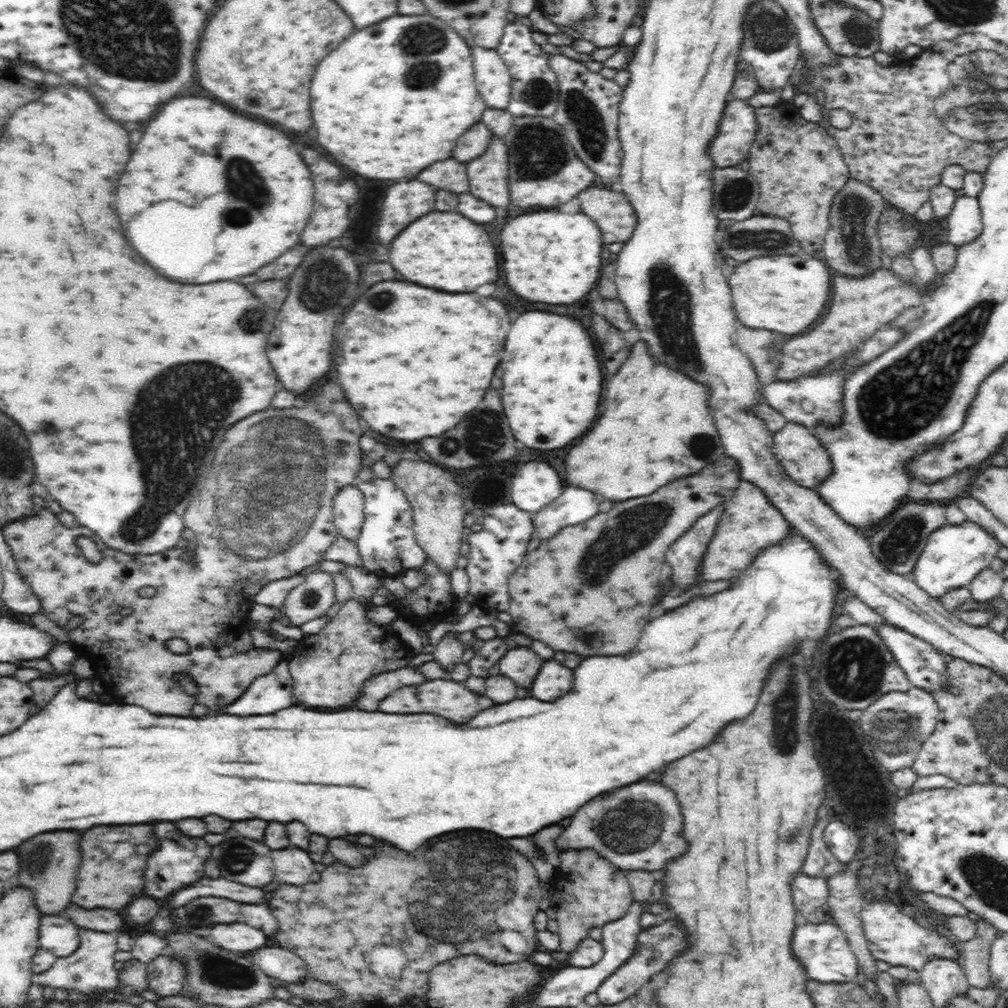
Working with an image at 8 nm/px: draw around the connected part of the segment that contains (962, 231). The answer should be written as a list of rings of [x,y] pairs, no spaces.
[[[960,194],[946,218],[948,243],[956,248],[973,241],[983,229],[981,210],[976,197]]]

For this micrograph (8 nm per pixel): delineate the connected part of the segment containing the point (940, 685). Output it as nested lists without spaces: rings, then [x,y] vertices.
[[[886,623],[884,625],[874,625],[874,629],[878,631],[878,635],[882,637],[882,641],[890,649],[899,667],[906,673],[912,687],[922,688],[931,693],[948,688],[947,663],[942,658],[942,653],[936,651],[937,648],[935,646],[917,636],[911,635],[901,628]]]

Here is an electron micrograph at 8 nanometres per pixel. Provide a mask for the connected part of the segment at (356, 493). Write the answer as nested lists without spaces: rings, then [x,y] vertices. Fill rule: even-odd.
[[[356,485],[347,486],[338,492],[337,496],[334,496],[332,521],[337,528],[337,534],[342,535],[346,540],[356,542],[364,520],[364,495]]]

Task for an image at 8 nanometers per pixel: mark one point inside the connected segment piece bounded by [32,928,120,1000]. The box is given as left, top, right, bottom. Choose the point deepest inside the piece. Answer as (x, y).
(90, 969)

